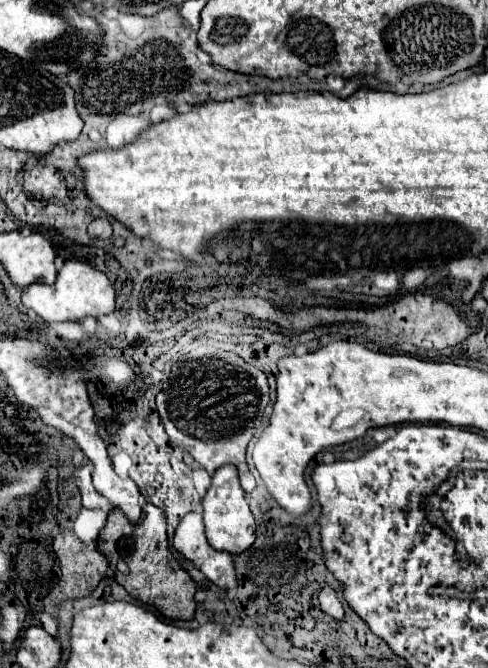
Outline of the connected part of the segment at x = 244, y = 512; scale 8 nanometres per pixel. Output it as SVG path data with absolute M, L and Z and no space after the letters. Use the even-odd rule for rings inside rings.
M222 465L212 475L212 485L204 495L204 531L206 531L208 543L216 551L226 551L230 555L244 553L256 539L256 533L254 533L256 523L248 507L246 493L240 487L238 469L234 469L234 465Z

